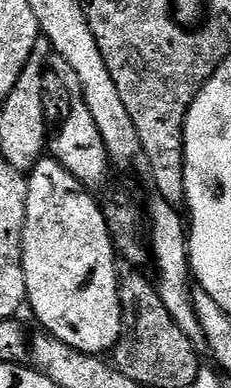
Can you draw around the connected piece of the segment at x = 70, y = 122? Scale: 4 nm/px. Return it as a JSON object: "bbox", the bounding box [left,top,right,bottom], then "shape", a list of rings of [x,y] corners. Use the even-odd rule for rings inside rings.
{"bbox":[46,54,112,188],"shape":[[[55,54],[46,63],[49,75],[52,74],[59,88],[68,95],[68,112],[58,134],[48,144],[49,155],[62,163],[68,172],[80,183],[89,188],[97,188],[108,176],[108,168],[112,166],[108,149],[102,140],[98,126],[94,124],[94,116],[86,106],[82,96],[82,86],[74,68],[66,60]]]}

